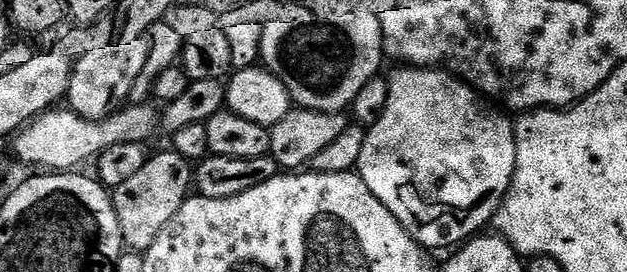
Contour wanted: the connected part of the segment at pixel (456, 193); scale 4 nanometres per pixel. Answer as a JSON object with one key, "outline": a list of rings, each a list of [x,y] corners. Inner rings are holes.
{"outline":[[[412,65],[402,68],[388,76],[389,99],[368,128],[355,171],[373,196],[399,220],[414,244],[456,248],[484,232],[488,228],[485,226],[496,220],[511,189],[513,174],[517,172],[515,123],[508,119],[508,114],[500,115],[484,107],[482,96],[452,73]]]}

